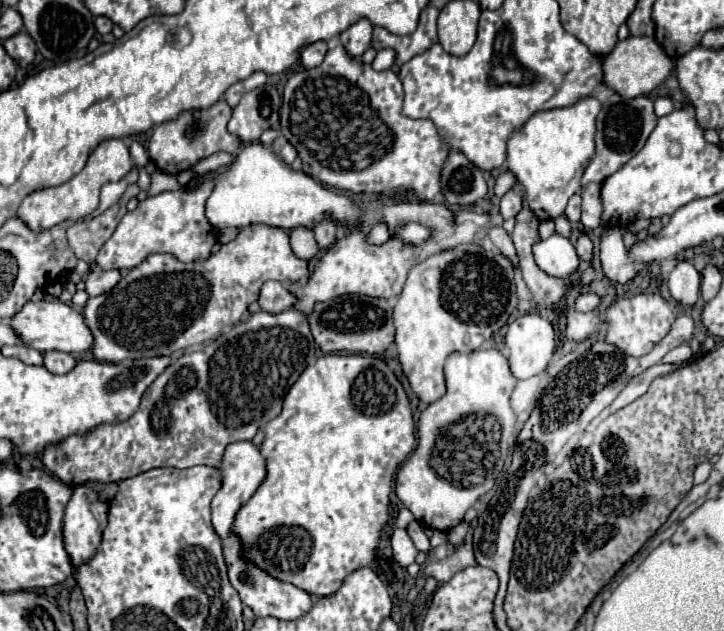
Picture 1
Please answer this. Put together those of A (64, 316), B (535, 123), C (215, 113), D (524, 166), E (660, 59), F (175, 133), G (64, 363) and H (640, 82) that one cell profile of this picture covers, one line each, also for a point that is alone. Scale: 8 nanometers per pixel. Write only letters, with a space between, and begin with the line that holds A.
A
B D
C F
E H
G

